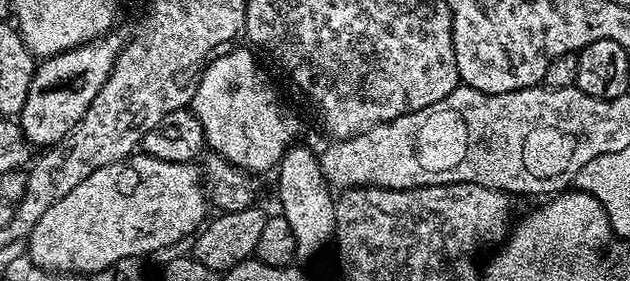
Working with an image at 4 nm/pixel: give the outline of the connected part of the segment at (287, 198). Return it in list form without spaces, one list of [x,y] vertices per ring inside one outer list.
[[[293,144],[280,161],[280,206],[286,224],[294,231],[297,255],[316,254],[333,241],[336,232],[336,198],[333,187],[324,179],[317,151]]]

